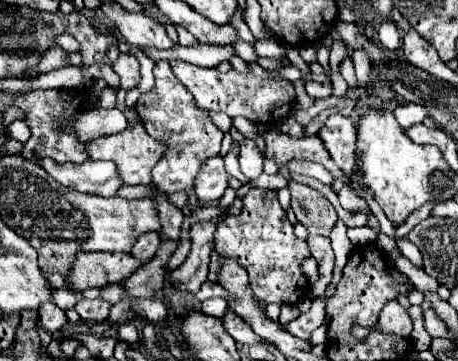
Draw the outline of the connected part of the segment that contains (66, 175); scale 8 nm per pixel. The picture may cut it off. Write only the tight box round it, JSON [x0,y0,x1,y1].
[39,158,123,198]

